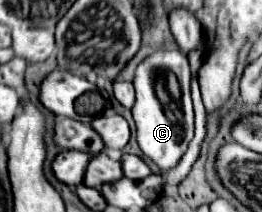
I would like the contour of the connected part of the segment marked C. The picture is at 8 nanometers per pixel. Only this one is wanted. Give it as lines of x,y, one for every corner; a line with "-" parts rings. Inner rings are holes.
165,51
147,57
135,73
135,91
137,101
133,107
133,119
137,125
137,143
141,151
161,169
171,171
179,165
181,157
185,155
193,135
193,103
191,103
191,67
187,55
181,51
-
175,79
179,87
179,95
171,95
169,81
-
165,93
165,99
163,99

